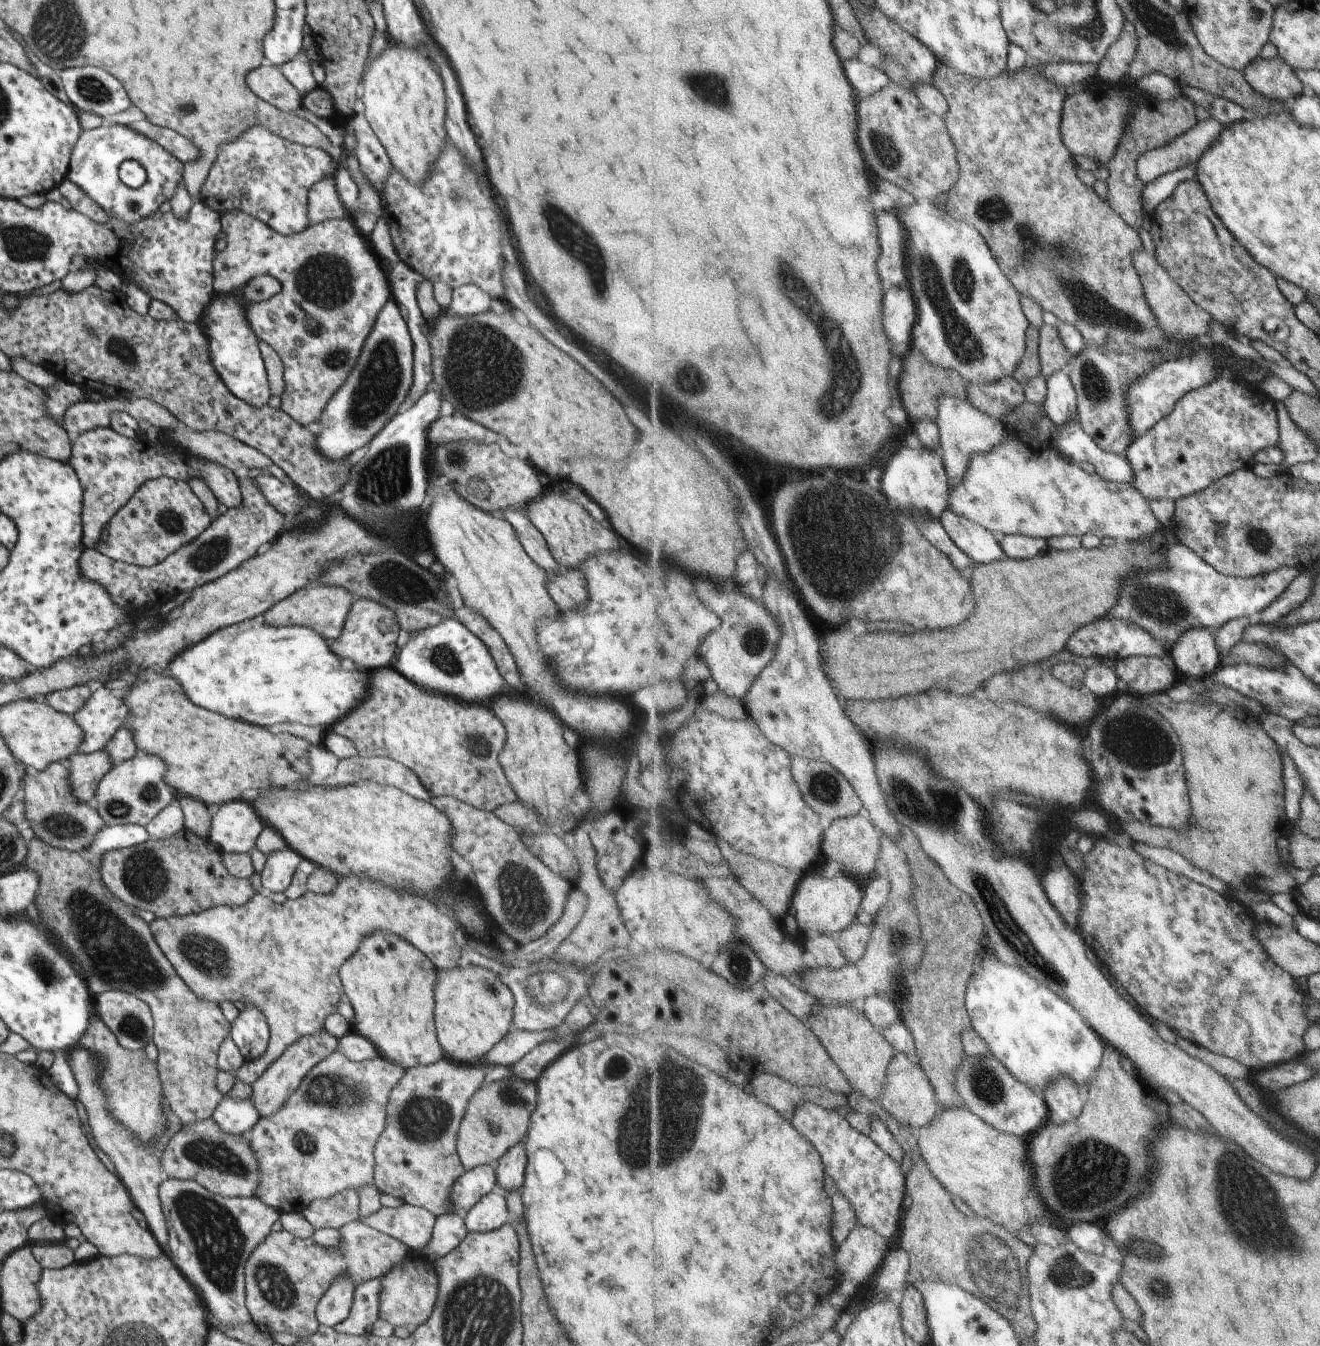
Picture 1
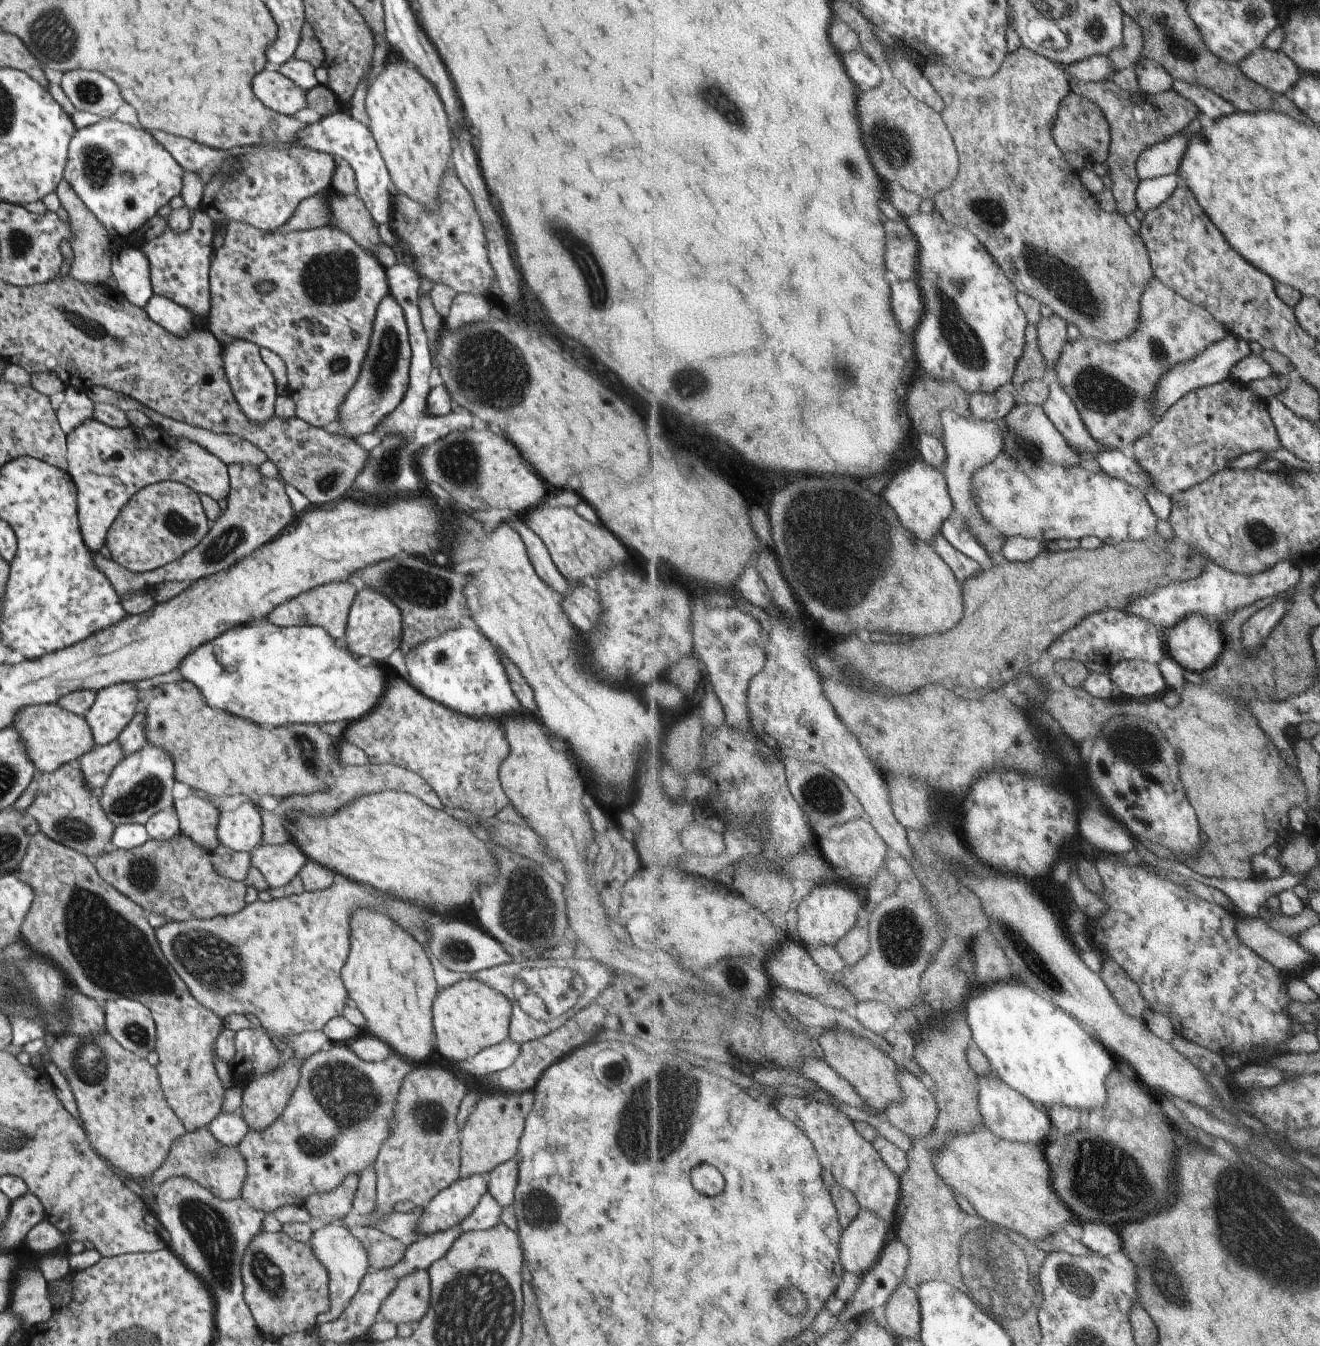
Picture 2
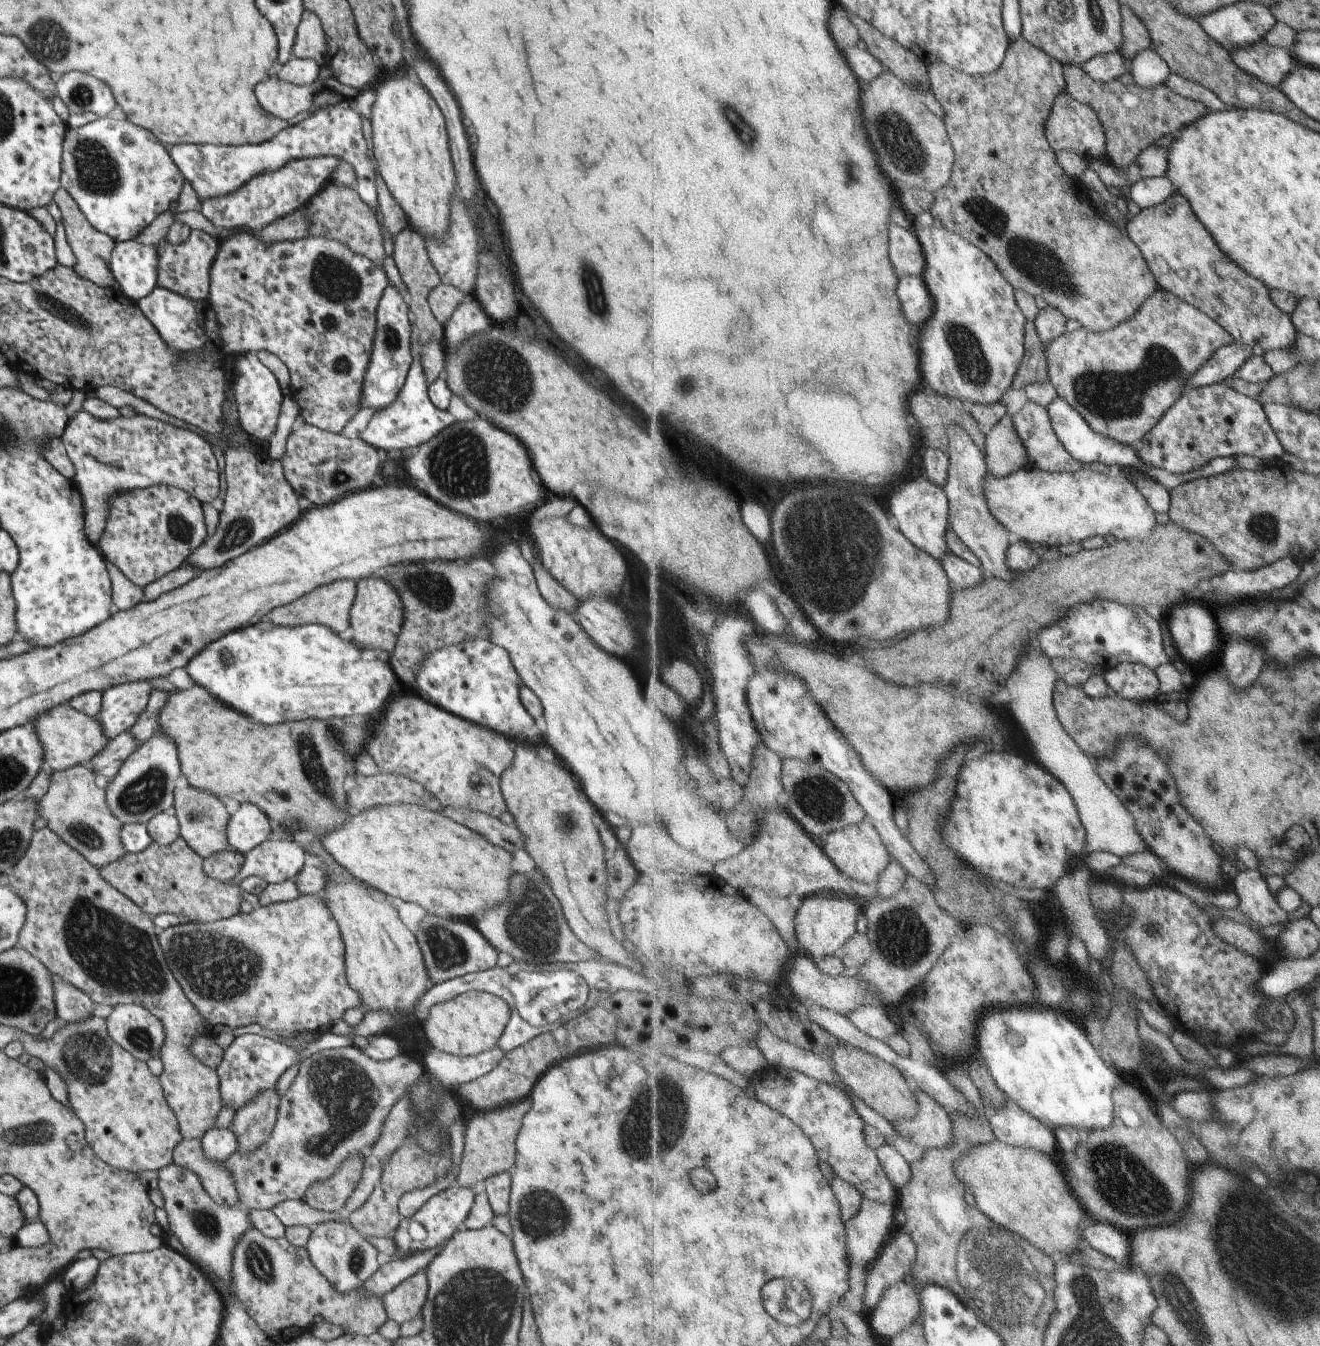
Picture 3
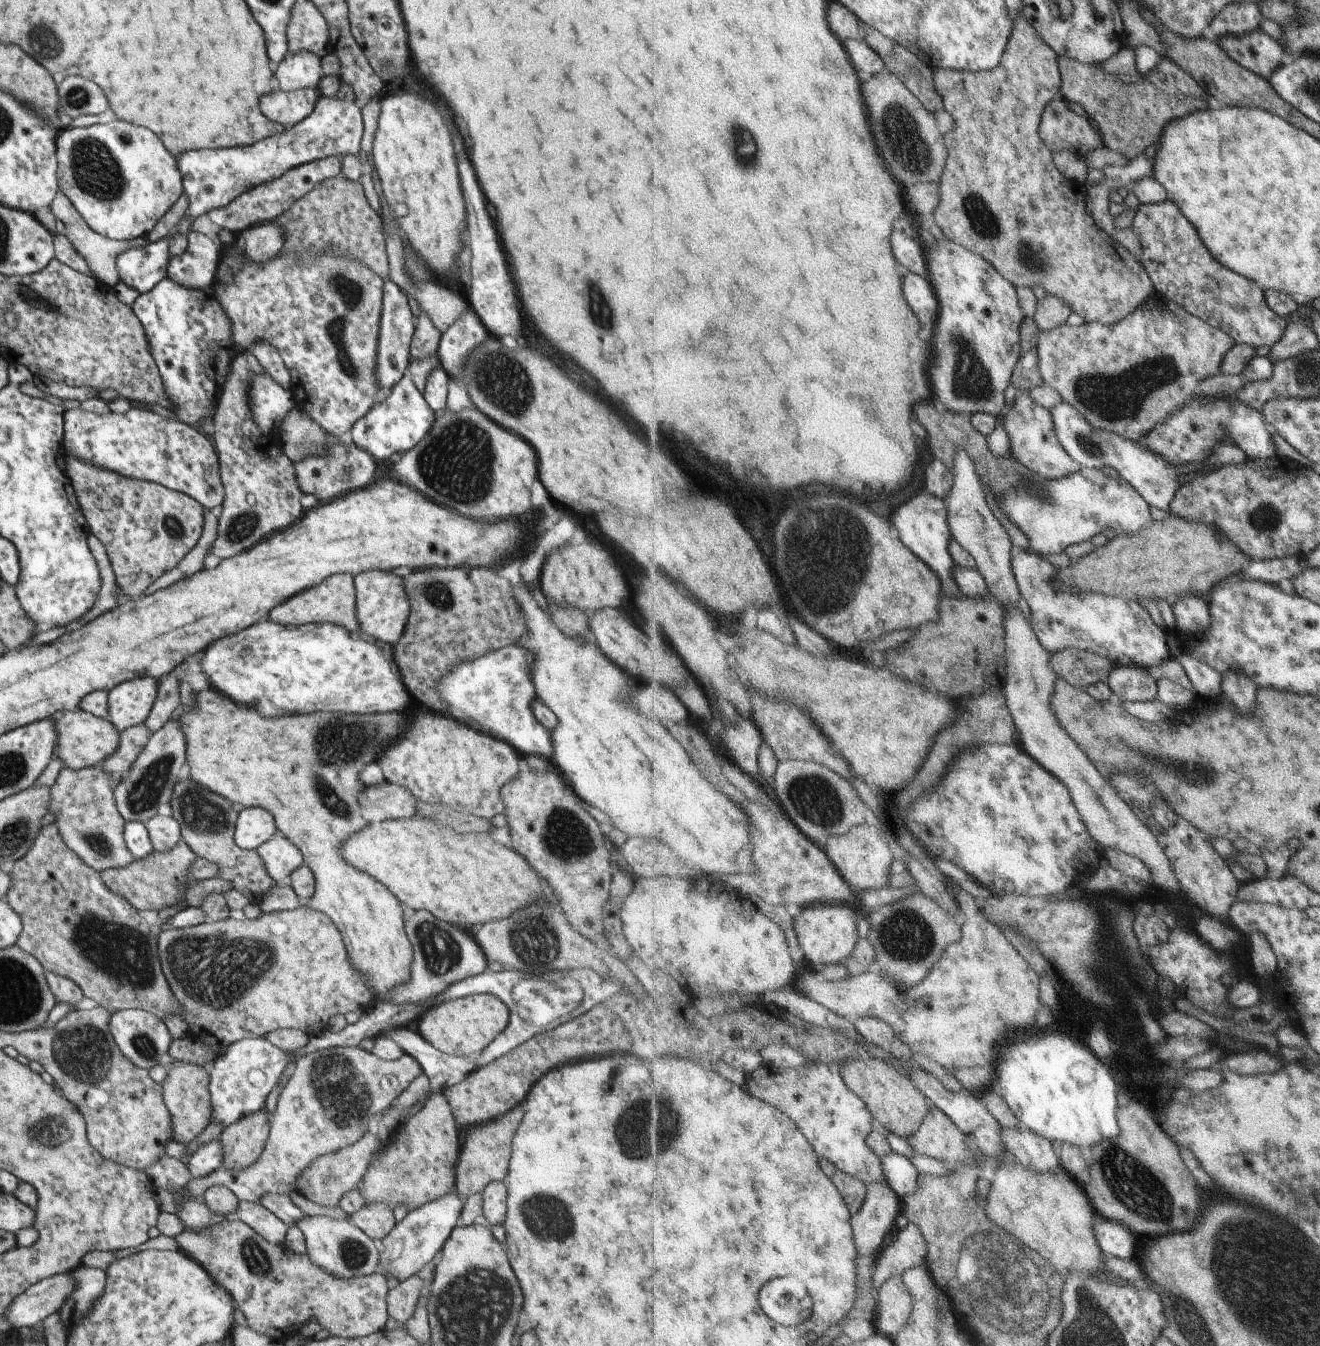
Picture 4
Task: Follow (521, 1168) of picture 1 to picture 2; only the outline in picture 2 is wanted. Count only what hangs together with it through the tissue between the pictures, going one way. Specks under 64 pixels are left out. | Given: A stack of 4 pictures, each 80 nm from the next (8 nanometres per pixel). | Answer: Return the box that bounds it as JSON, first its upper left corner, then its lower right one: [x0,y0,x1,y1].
[487,1159,517,1208]

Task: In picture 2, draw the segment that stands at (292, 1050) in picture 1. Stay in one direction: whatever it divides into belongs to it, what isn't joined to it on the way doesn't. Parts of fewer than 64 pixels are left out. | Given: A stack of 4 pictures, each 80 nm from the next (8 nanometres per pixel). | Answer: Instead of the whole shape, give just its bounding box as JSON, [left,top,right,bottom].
[239,1053,309,1130]

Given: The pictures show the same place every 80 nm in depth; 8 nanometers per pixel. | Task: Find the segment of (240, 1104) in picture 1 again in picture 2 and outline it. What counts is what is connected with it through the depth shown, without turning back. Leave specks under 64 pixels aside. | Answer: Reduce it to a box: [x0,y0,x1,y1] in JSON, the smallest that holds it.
[207,1112,249,1146]

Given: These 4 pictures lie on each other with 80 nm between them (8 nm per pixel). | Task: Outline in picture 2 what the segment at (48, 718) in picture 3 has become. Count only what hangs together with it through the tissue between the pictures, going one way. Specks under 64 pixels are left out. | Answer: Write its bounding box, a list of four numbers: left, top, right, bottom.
[9,703,94,773]

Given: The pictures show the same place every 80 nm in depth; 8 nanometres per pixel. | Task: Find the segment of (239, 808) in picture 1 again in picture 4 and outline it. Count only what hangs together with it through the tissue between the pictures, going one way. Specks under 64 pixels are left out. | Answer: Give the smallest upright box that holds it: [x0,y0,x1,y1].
[233,807,276,850]

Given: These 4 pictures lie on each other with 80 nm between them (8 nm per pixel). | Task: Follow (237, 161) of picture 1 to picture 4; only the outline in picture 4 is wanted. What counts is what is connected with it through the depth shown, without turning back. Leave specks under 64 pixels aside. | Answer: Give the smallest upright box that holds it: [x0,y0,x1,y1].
[205,156,341,235]

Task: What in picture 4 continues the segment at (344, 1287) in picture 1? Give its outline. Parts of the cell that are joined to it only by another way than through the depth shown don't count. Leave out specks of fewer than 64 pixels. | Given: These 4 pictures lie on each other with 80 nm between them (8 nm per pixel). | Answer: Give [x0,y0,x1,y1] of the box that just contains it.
[297,1216,377,1278]

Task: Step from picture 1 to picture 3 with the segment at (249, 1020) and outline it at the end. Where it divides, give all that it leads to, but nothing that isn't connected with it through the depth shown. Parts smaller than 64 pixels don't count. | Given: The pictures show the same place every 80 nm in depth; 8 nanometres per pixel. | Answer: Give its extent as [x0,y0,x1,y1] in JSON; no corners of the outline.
[215,1029,353,1111]

